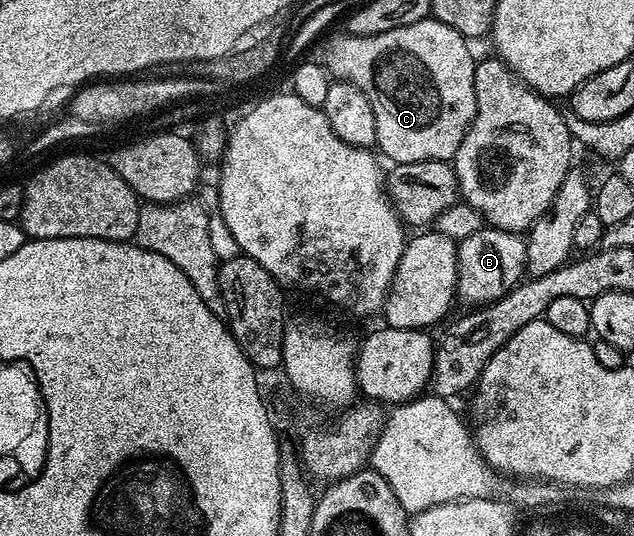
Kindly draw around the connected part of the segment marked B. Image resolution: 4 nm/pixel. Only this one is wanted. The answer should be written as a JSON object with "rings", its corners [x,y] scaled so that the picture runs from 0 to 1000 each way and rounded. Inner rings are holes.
{"rings":[[[759,424],[735,446],[722,451],[722,485],[726,491],[726,526],[719,532],[719,552],[738,573],[774,569],[795,552],[803,539],[814,537],[830,509],[833,485],[831,448],[822,437],[797,427]]]}

